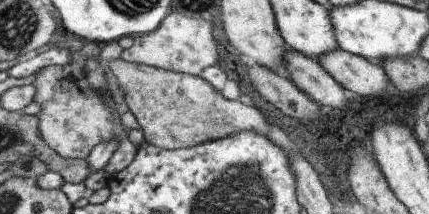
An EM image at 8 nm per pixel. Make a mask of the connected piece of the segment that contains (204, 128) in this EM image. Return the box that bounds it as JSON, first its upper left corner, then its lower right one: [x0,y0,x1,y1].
[107,58,270,150]

